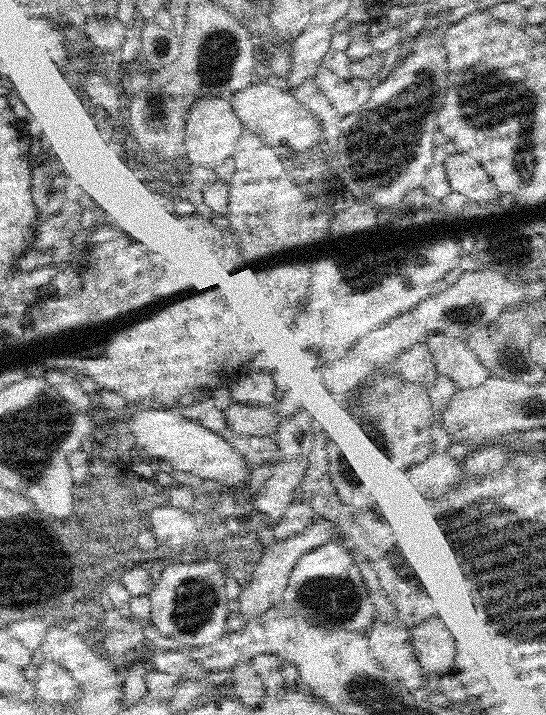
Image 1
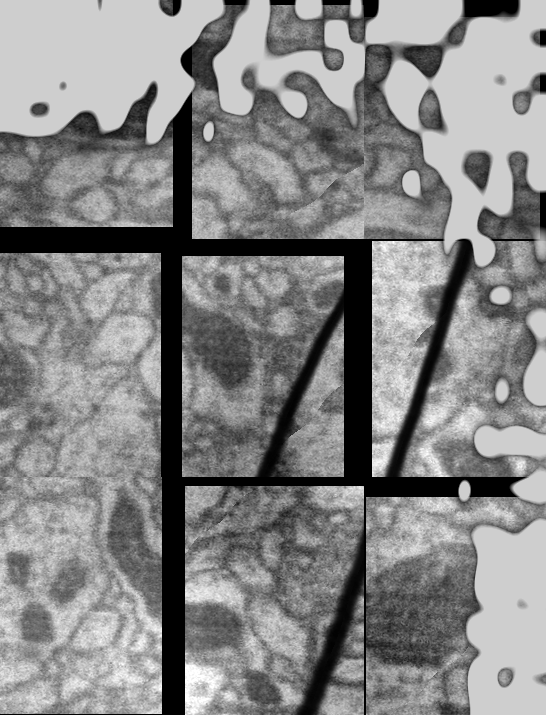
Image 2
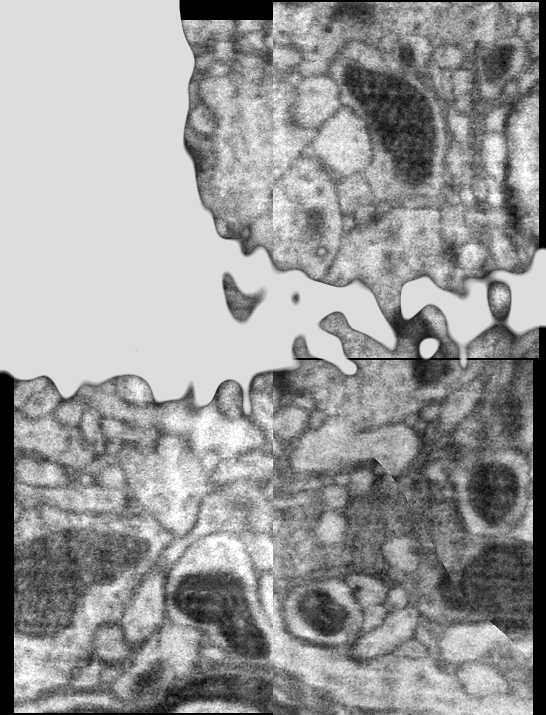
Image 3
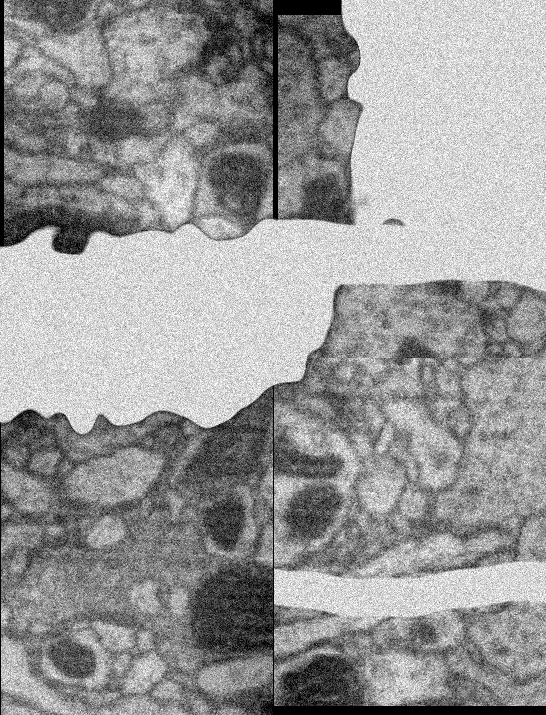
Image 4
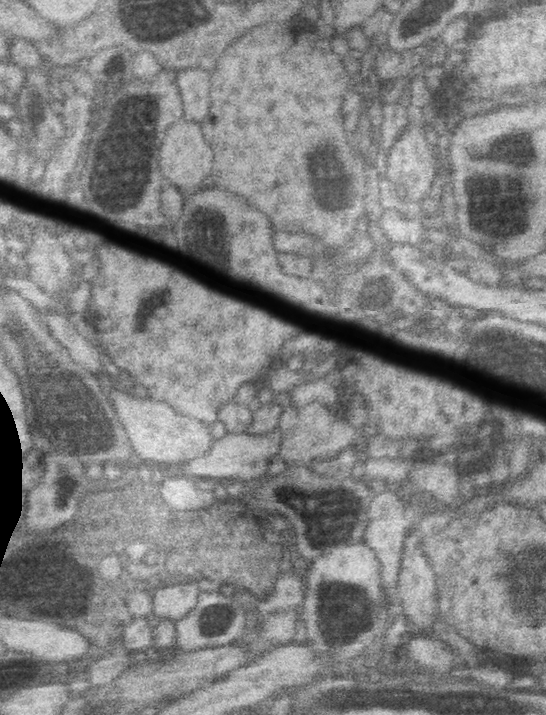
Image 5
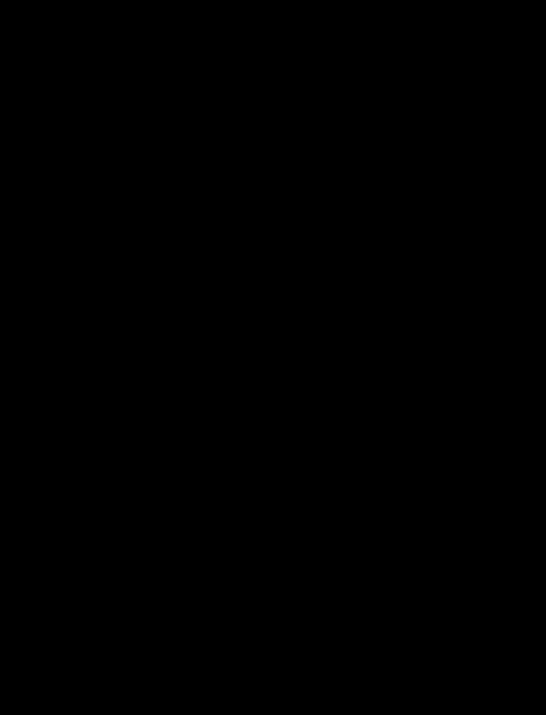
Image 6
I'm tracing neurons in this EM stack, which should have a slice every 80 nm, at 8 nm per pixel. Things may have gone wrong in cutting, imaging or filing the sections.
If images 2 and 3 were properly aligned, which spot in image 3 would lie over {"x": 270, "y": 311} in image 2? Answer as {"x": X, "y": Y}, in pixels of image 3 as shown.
{"x": 452, "y": 76}

